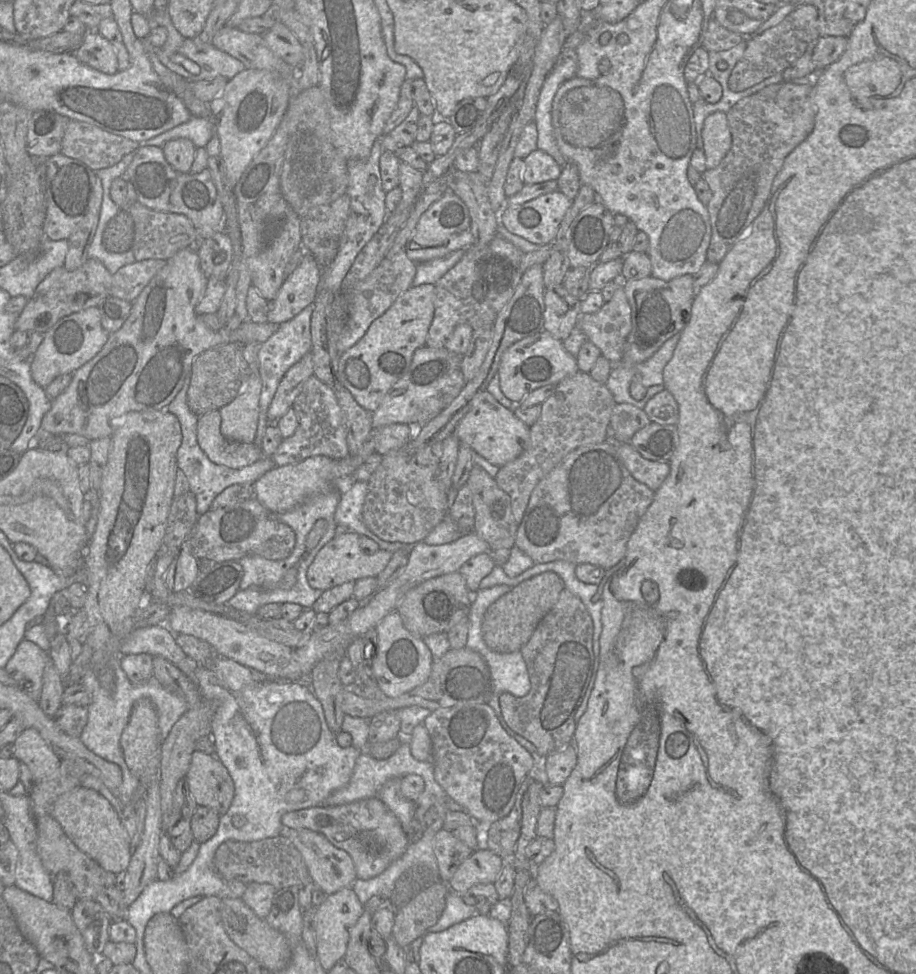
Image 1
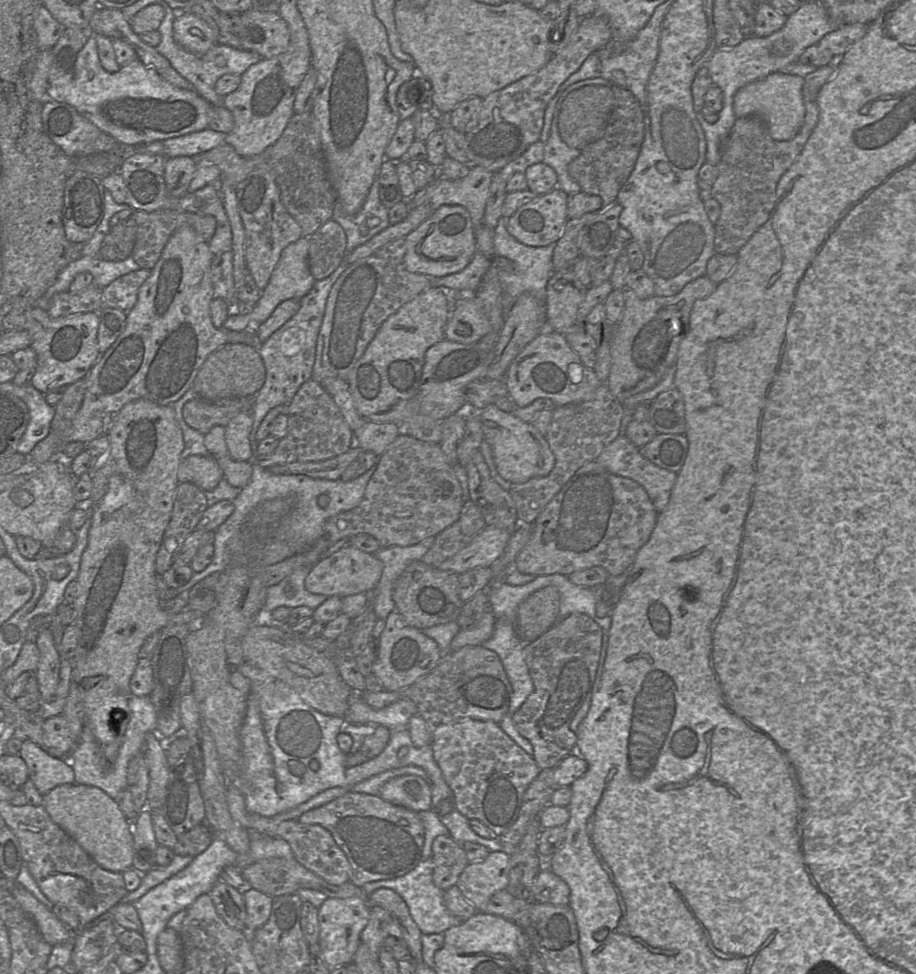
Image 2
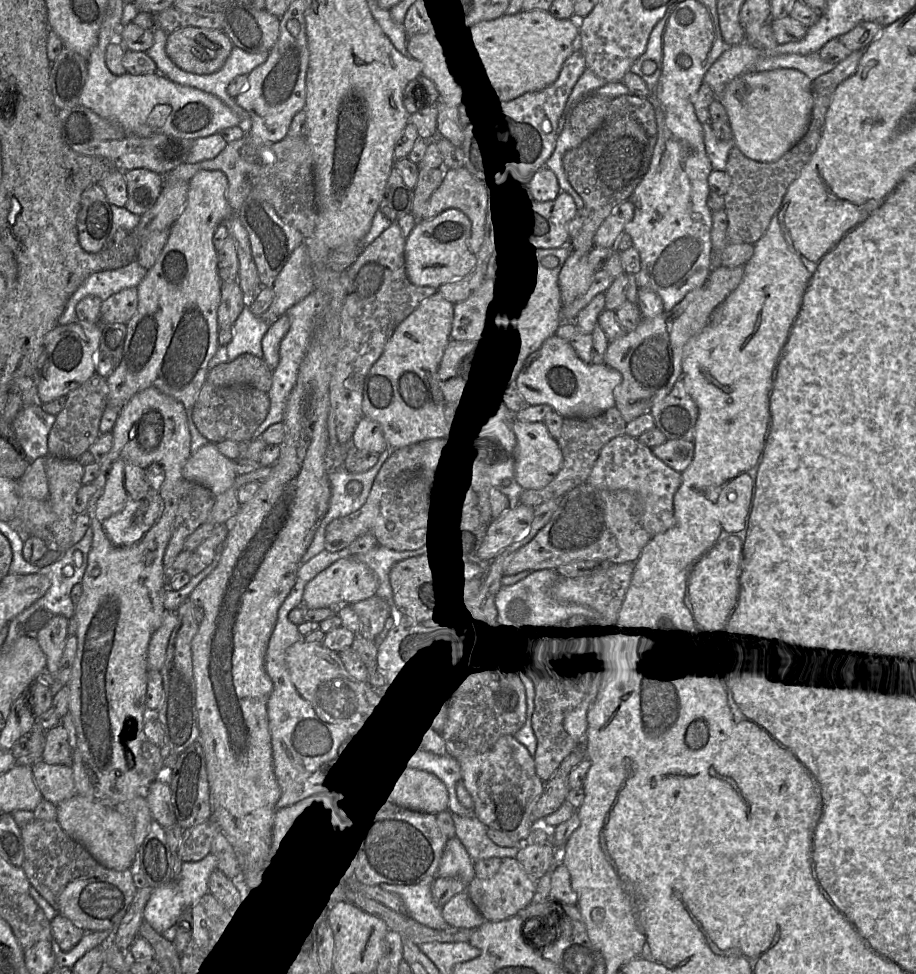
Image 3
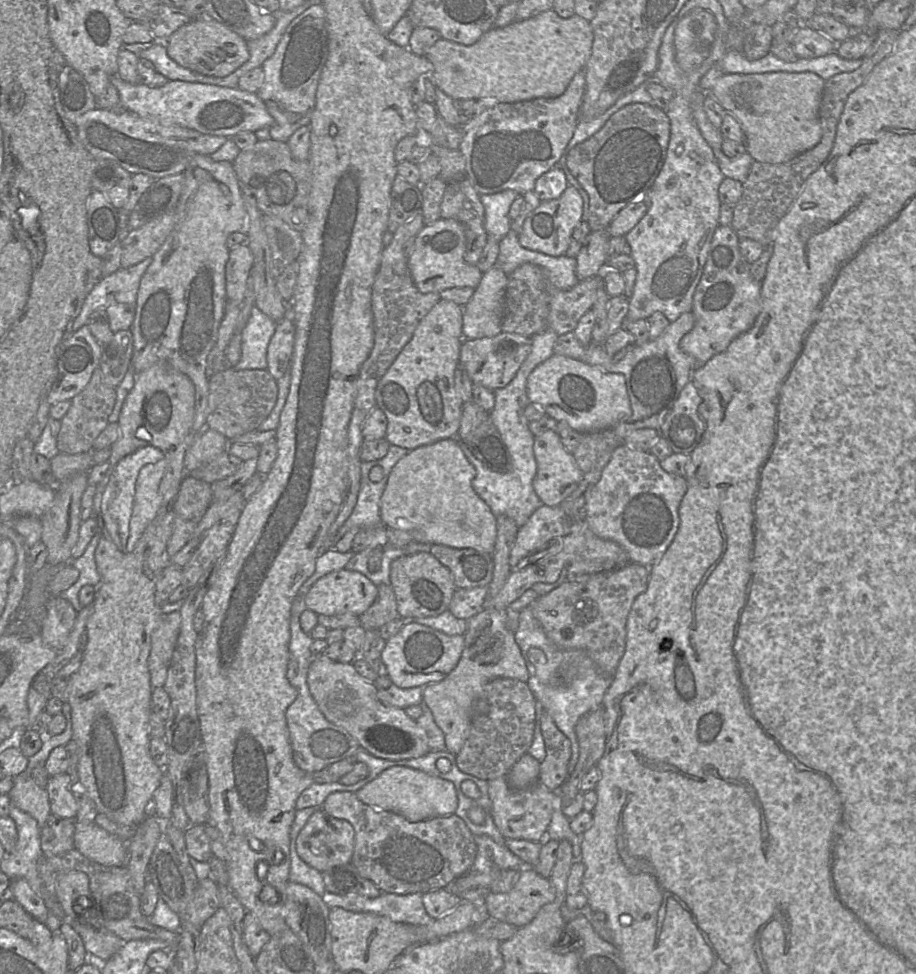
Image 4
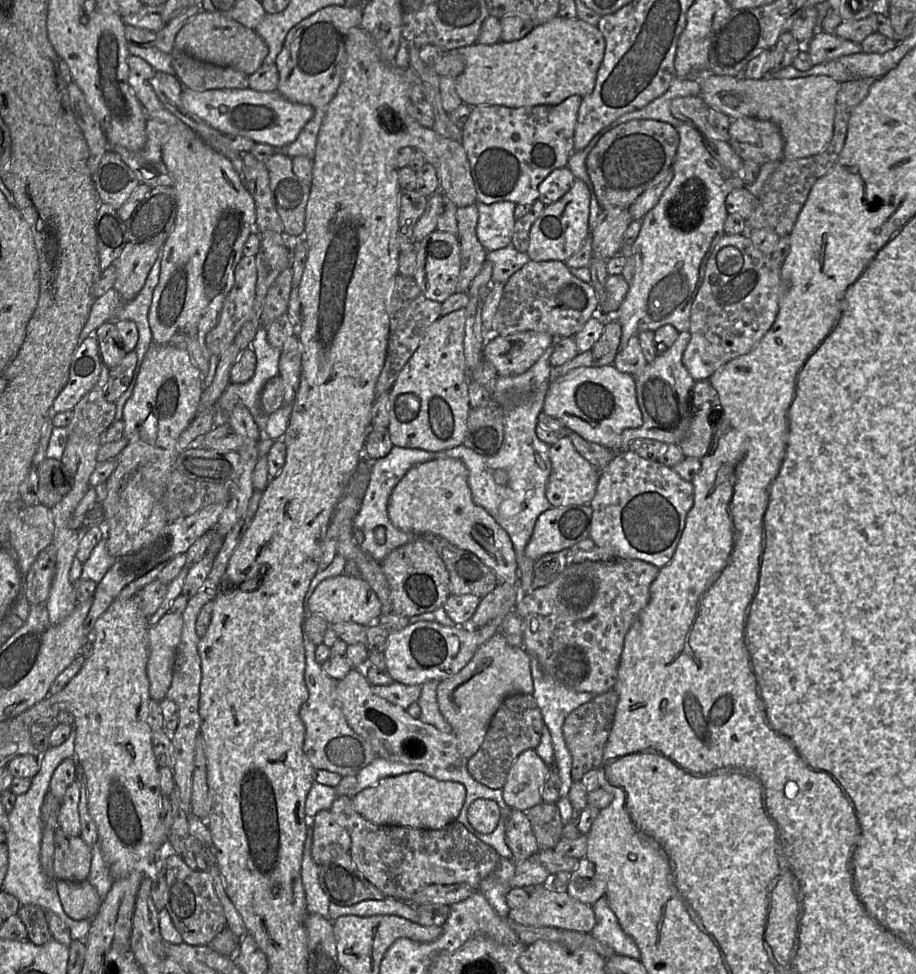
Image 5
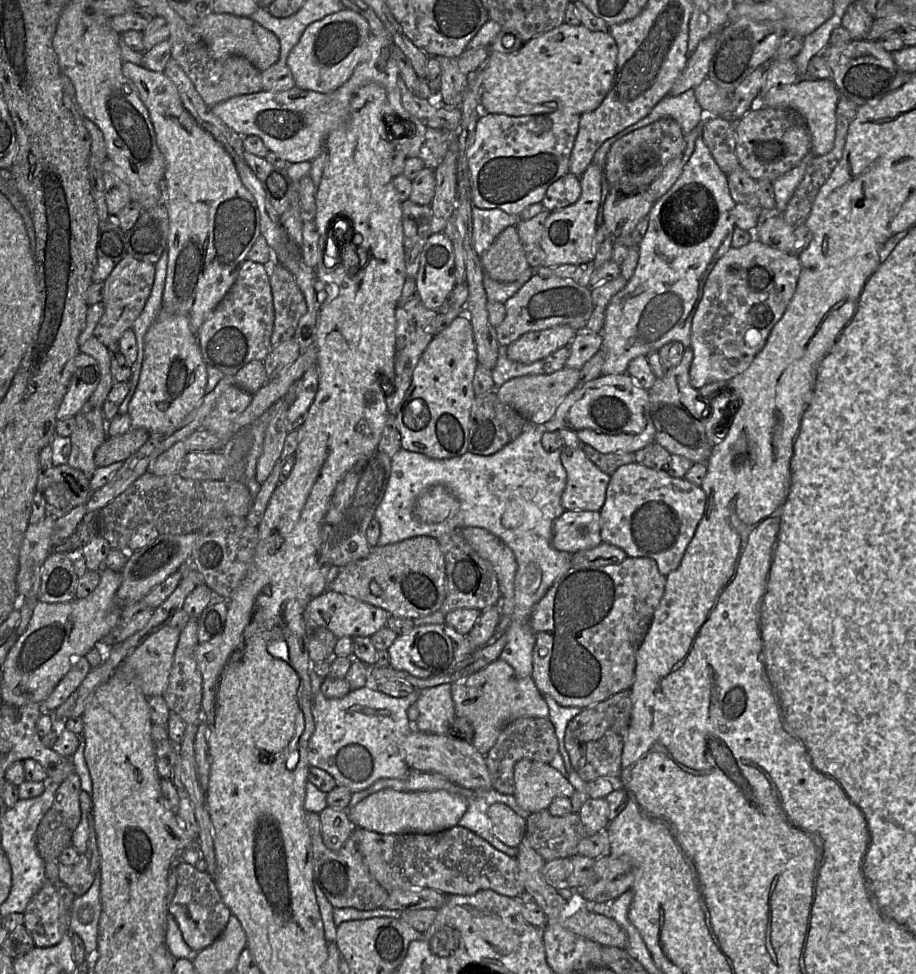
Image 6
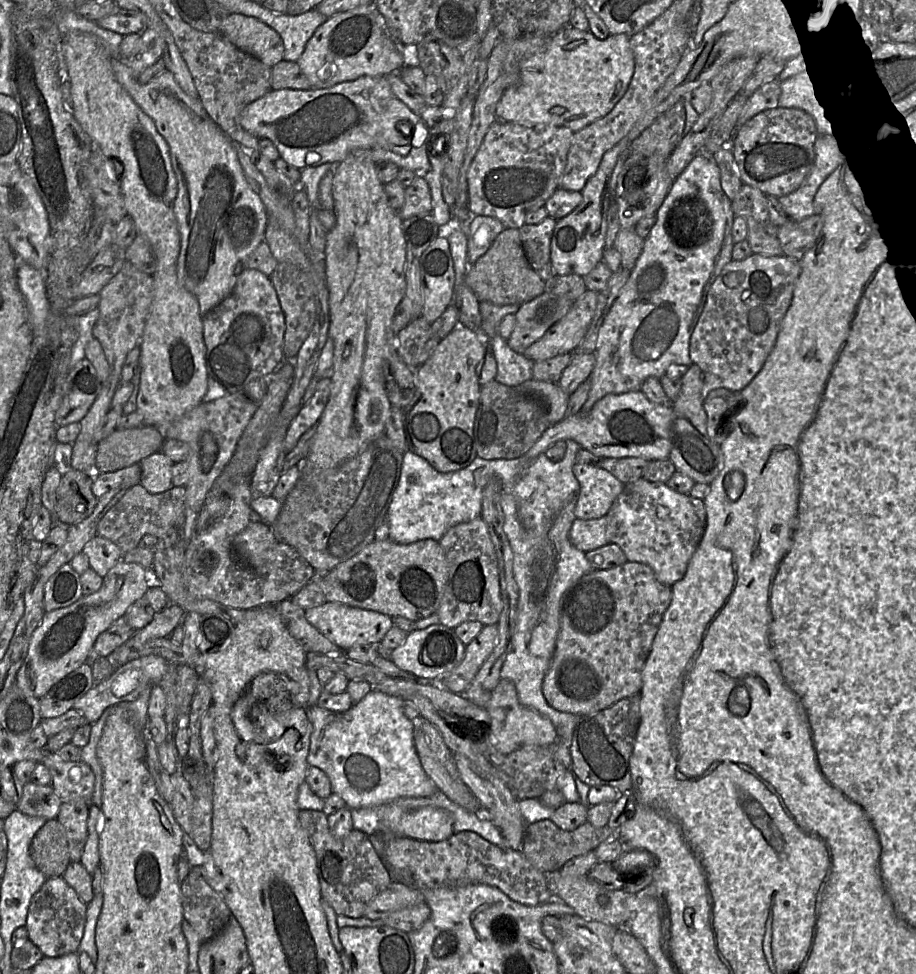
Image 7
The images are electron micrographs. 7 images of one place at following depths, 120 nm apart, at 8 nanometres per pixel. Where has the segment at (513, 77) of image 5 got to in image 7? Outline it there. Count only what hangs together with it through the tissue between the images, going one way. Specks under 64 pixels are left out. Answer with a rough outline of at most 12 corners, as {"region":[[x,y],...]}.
{"region":[[561,28],[496,117],[574,133],[634,73],[629,39]]}

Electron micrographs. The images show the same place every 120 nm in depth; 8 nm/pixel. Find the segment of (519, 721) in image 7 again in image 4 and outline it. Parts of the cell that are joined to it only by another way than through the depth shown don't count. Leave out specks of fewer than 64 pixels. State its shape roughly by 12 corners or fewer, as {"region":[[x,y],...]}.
{"region":[[506,609],[467,620],[464,648],[422,701],[459,753],[484,686],[529,679]]}

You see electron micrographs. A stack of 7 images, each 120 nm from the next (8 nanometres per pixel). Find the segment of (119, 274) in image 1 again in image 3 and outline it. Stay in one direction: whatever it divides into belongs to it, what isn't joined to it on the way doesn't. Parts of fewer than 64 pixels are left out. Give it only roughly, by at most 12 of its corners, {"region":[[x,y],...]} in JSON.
{"region":[[137,288],[102,301],[100,325],[127,324],[136,312]]}

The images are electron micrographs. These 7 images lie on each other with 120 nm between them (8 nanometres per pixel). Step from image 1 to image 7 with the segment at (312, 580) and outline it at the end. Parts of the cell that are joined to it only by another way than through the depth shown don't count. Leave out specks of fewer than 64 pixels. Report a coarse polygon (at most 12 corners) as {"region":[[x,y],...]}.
{"region":[[325,601],[309,623],[343,651],[376,646],[389,615]]}

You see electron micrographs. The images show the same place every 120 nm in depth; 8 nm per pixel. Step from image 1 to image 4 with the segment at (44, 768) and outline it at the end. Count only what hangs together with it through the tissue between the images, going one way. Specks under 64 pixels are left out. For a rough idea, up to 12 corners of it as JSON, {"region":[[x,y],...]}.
{"region":[[49,777],[46,791],[51,812],[76,820],[72,778]]}

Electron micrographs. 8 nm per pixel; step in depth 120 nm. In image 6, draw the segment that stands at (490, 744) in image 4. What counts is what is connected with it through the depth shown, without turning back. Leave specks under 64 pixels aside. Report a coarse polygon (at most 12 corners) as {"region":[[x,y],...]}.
{"region":[[548,718],[509,722],[484,756],[492,788],[513,795],[516,762],[559,753]]}

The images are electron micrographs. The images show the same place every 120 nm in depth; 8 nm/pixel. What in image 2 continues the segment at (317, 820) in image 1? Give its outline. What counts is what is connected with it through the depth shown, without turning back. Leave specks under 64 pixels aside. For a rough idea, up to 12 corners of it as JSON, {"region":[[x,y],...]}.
{"region":[[350,791],[297,820],[332,834],[357,887],[423,861],[418,813]]}

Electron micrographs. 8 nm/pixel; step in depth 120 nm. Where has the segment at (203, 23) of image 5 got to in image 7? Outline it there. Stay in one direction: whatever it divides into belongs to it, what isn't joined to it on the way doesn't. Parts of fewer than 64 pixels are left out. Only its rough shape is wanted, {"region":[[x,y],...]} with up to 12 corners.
{"region":[[230,13],[219,33],[269,67],[283,60],[280,35]]}

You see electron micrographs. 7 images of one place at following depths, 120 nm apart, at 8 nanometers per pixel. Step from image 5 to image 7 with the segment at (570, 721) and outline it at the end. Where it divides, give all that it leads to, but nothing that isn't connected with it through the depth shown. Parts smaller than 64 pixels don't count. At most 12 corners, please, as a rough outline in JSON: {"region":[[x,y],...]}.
{"region":[[639,694],[581,716],[573,774],[630,793]]}

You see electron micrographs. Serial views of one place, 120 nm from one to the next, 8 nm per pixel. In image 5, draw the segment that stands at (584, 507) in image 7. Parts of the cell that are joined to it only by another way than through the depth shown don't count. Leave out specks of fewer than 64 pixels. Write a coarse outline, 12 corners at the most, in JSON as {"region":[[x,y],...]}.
{"region":[[571,440],[549,447],[552,507],[589,505],[600,471]]}

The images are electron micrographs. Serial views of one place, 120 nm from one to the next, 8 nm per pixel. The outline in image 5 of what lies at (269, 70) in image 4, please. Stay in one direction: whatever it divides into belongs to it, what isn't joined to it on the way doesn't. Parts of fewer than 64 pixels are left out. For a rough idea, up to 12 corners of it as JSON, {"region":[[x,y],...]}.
{"region":[[327,6],[287,33],[277,92],[313,118],[280,150],[313,160],[362,6]]}

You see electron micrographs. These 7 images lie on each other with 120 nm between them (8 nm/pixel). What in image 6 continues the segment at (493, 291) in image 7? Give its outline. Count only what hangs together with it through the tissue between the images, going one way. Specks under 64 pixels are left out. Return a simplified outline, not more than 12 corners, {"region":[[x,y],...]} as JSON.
{"region":[[516,226],[480,257],[484,272],[516,281],[529,265]]}

